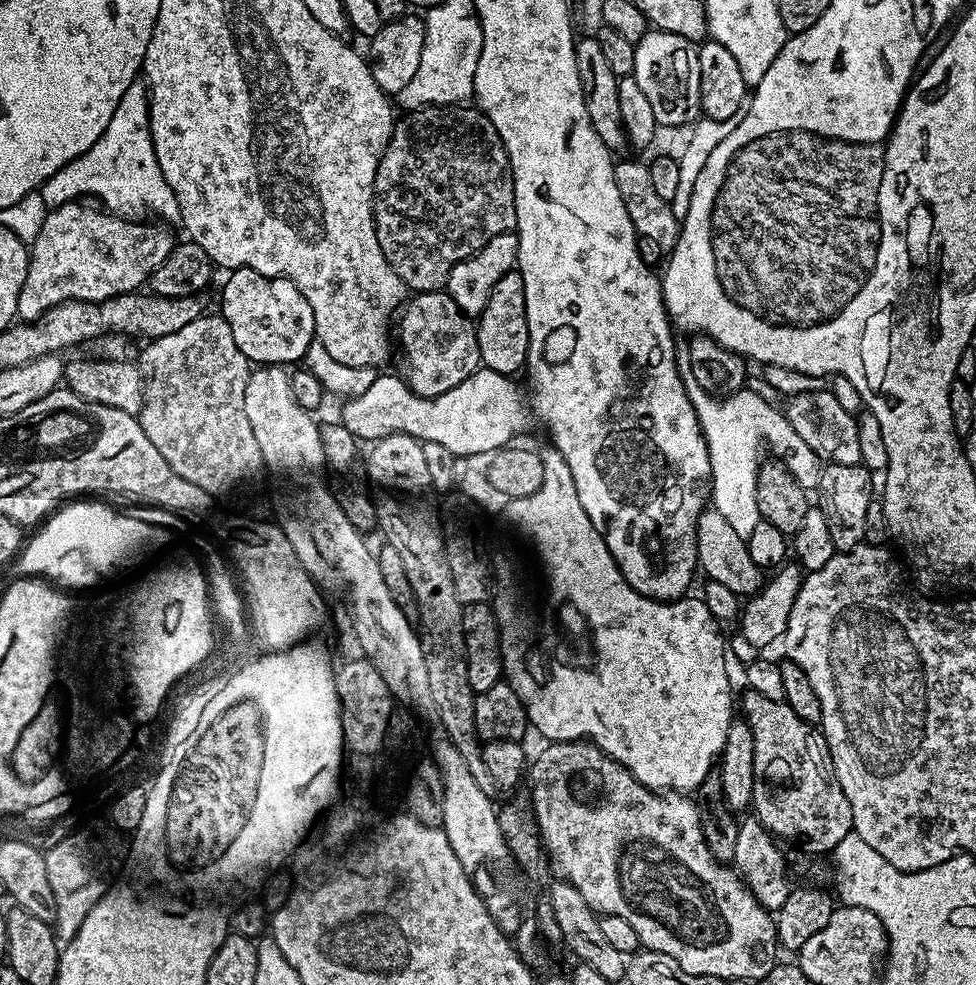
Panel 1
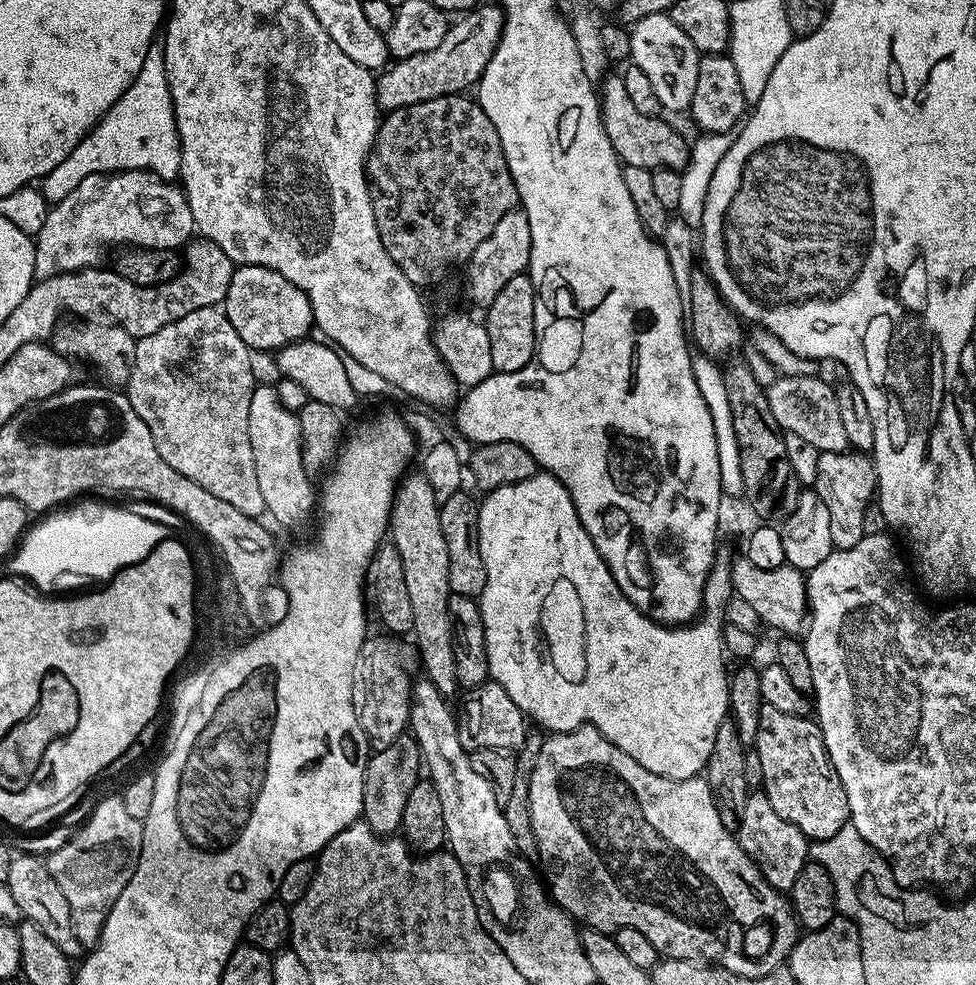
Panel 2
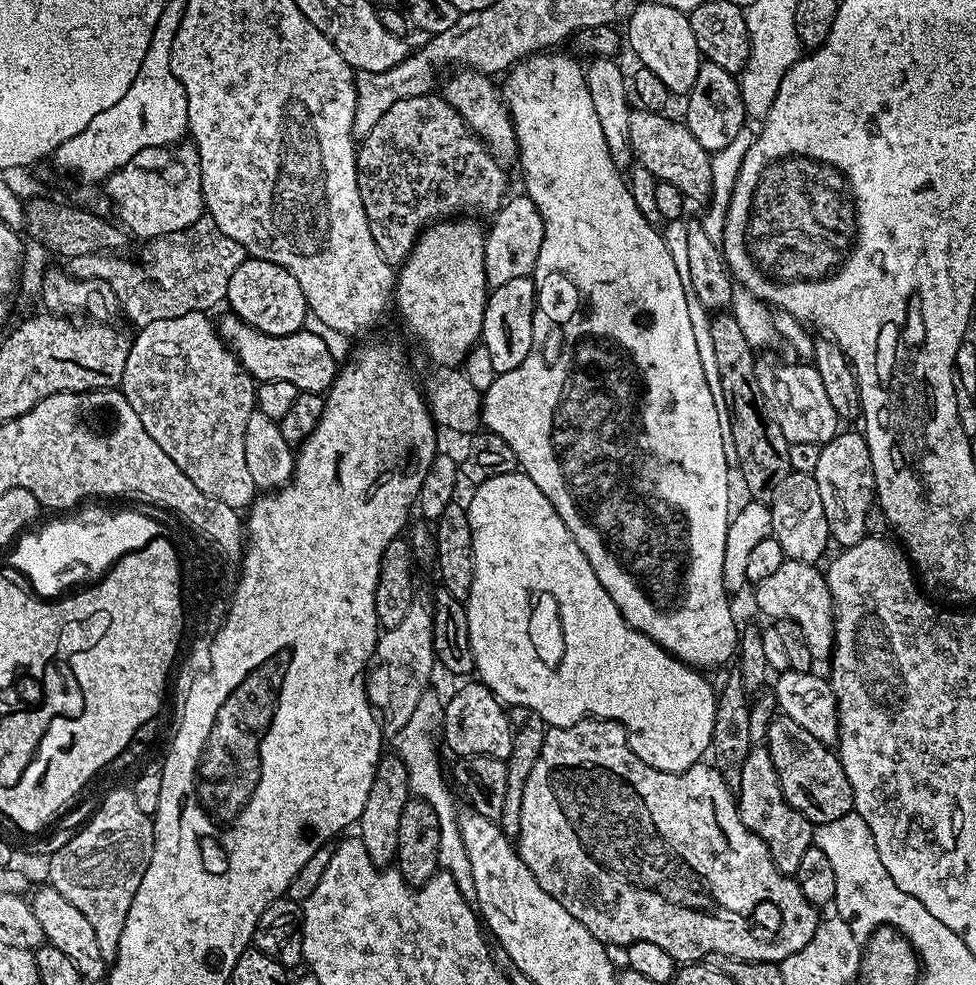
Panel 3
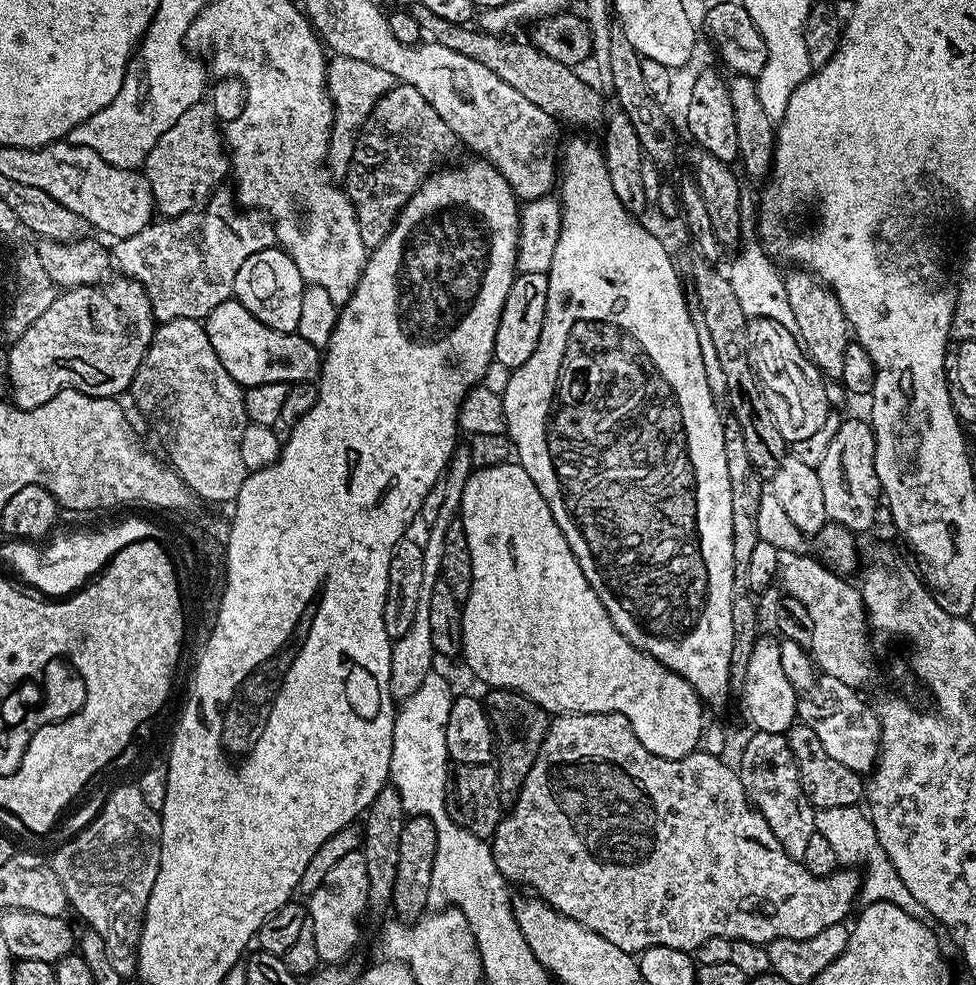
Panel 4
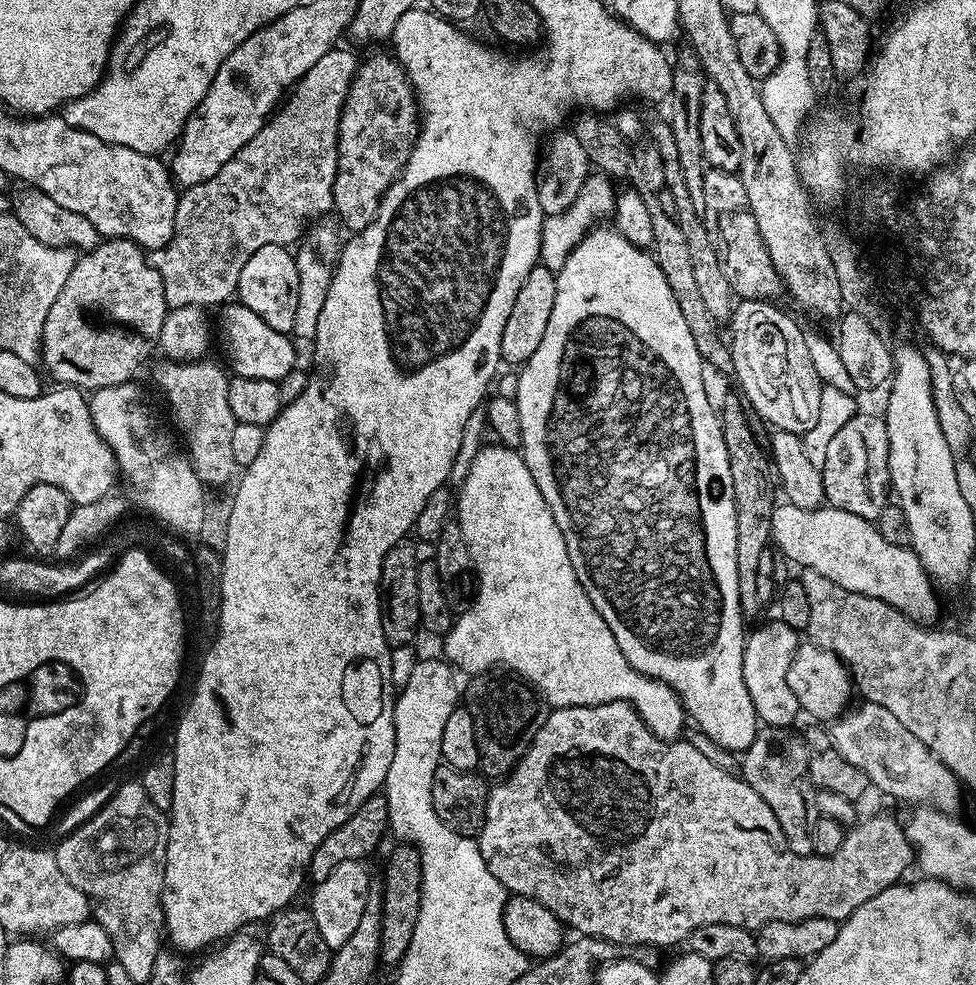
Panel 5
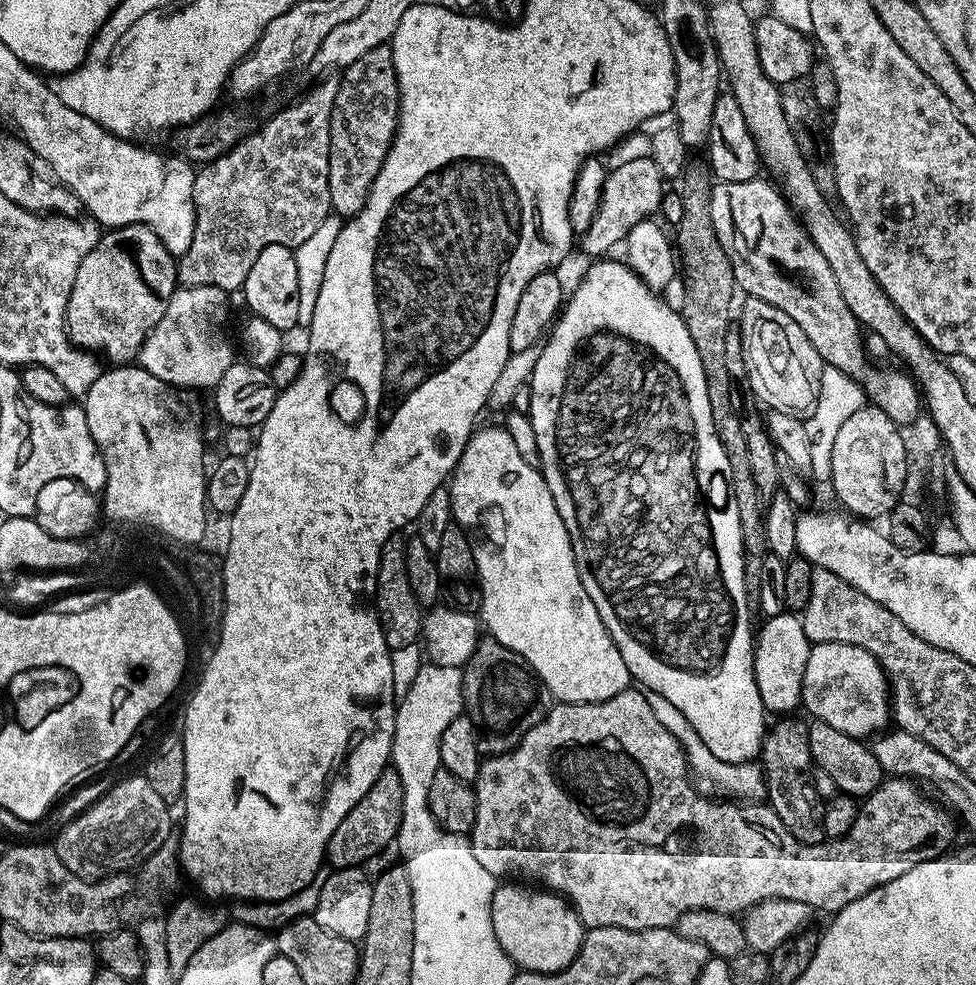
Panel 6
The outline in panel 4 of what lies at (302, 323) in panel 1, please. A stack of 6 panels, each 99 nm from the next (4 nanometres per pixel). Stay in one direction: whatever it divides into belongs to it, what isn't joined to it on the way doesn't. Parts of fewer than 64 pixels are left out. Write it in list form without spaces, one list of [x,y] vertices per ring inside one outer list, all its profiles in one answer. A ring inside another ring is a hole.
[[[278,246],[263,248],[242,266],[238,266],[238,274],[234,278],[232,295],[258,322],[270,326],[270,330],[279,332],[294,332],[298,326],[298,317],[302,311],[302,294],[305,290],[305,282],[302,274],[298,274],[298,266]]]

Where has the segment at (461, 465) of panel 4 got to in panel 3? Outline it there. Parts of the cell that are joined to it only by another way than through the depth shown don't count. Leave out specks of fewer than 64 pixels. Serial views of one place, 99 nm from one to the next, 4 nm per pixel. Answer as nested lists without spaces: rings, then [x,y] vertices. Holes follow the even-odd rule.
[[[414,596],[409,611],[400,626],[385,629],[376,641],[376,654],[367,672],[367,696],[381,718],[381,731],[388,738],[394,738],[406,723],[410,722],[422,694],[431,687],[432,674],[436,671],[436,655],[433,652],[432,606],[427,597]]]

